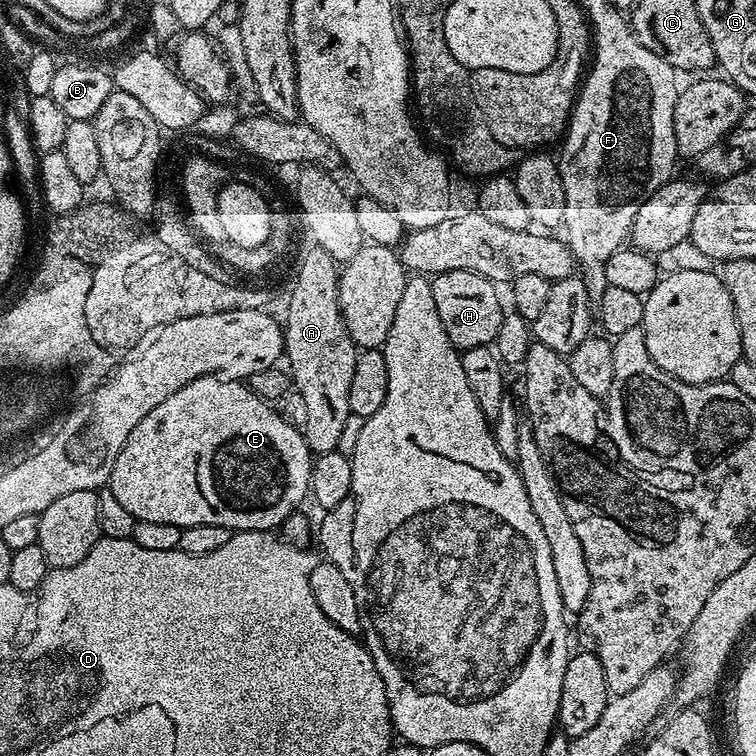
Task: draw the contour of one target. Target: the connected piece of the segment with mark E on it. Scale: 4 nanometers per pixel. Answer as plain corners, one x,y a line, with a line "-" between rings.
219,375
203,376
182,386
182,390
174,390
174,394
170,394
166,398
166,402
158,402
158,406
154,406
154,410
150,410
150,414
146,414
146,418
142,418
142,422
138,422
138,426
134,426
130,438
126,438
126,446
122,446
122,450
114,462
110,491
114,494
114,498
118,498
118,502
122,502
122,506
126,510
130,510
130,514
136,520
170,522
170,526
178,526
181,529
213,524
227,528
233,534
237,532
272,532
283,525
284,520
295,513
300,508
299,504
309,495
308,483
314,459
314,453
309,450
304,441
303,431
297,425
295,428
286,417
279,416
272,408
275,407
252,392
247,383
221,378

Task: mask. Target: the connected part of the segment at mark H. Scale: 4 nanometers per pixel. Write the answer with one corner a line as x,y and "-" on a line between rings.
470,270
438,272
431,277
431,281
438,318
442,318
442,326
446,326
446,334
452,345
457,350
495,345
498,326
502,326
506,315
505,309
500,309
497,285

